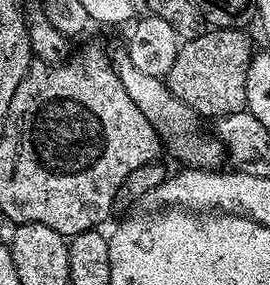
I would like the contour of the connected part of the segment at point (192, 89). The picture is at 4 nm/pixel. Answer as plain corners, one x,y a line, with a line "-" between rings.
212,27
202,35
183,42
179,46
176,60
166,76
170,93
189,106
190,109
193,109
195,114
199,116
204,115
211,117
211,119
217,119
243,112
246,109
247,99
247,71
254,54
254,47
245,33
239,29

